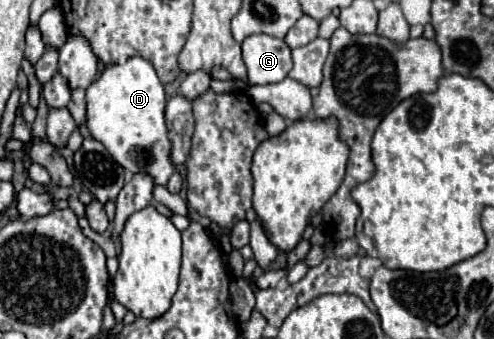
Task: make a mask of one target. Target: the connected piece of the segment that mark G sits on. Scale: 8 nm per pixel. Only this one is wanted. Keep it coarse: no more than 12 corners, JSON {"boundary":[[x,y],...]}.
{"boundary":[[283,39],[241,43],[249,85],[279,83],[291,71]]}

